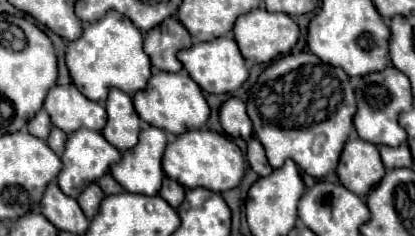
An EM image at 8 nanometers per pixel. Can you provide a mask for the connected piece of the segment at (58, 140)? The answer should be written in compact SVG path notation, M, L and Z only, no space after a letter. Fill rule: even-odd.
M53 128L49 138L47 138L47 144L49 144L49 148L53 148L53 152L57 156L61 156L61 152L65 148L65 140L67 140L67 134L63 130L59 130L59 128Z

